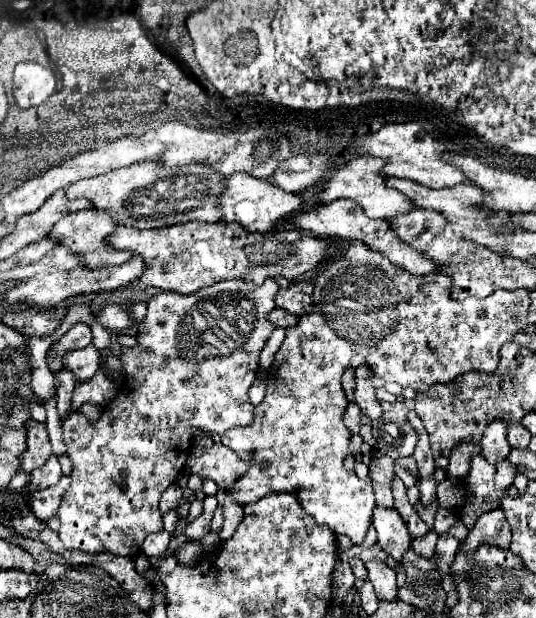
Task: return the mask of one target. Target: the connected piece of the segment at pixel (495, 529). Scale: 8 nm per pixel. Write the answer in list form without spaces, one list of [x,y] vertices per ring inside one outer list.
[[[495,508],[491,512],[485,512],[475,528],[469,532],[467,540],[461,544],[463,552],[471,552],[473,548],[477,548],[477,544],[493,544],[493,546],[501,546],[501,548],[509,548],[511,542],[511,526],[503,514],[501,508]]]

